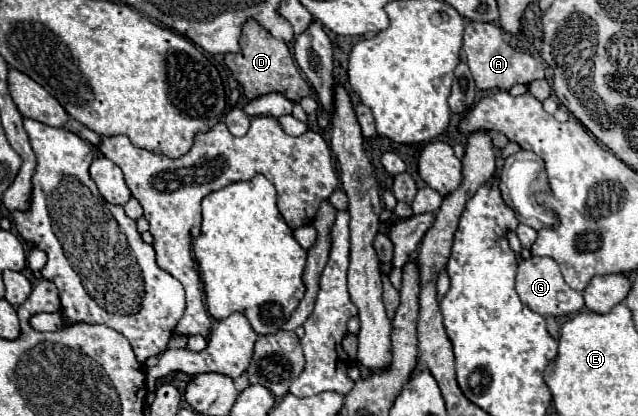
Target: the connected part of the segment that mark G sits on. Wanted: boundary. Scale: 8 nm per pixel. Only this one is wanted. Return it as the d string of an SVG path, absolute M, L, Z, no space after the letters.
M529 257L523 259L519 263L517 269L517 279L515 279L515 289L519 293L519 299L533 309L535 313L543 315L543 317L559 317L559 315L569 315L569 313L577 313L581 309L585 309L585 301L583 301L583 293L571 289L559 271L559 265L551 259L551 257Z

